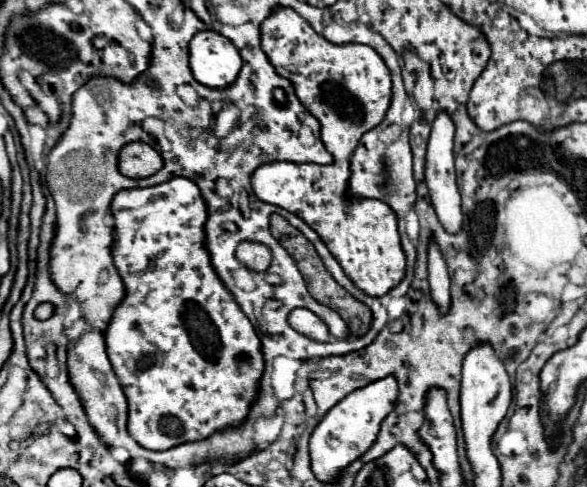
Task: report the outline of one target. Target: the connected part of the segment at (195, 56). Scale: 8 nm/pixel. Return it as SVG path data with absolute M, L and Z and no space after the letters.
M200 31L190 41L190 69L198 83L210 89L226 89L238 79L242 57L224 35Z

